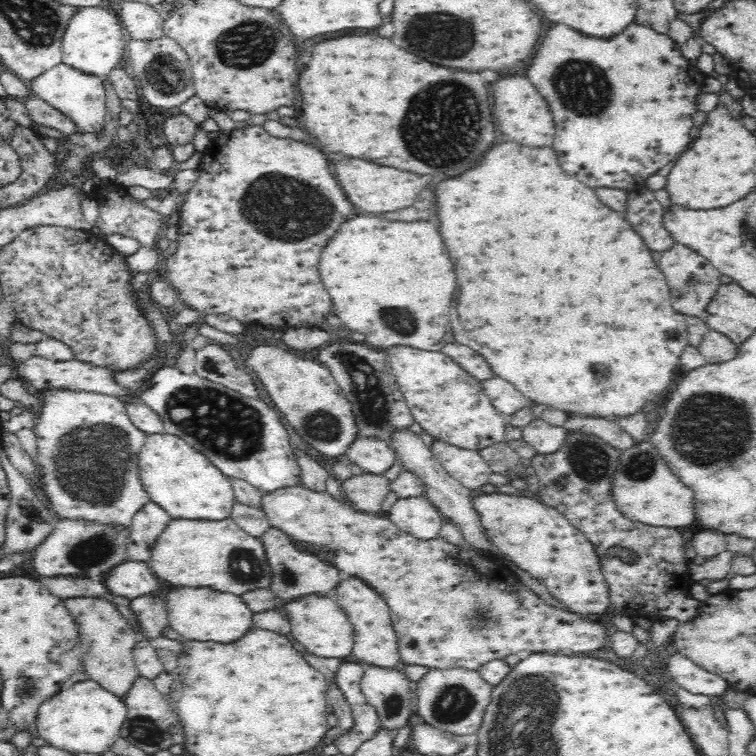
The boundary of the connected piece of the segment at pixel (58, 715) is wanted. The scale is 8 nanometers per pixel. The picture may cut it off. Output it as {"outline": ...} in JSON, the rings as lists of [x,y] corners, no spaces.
{"outline":[[[76,682],[74,686],[64,686],[58,694],[50,696],[40,704],[34,716],[36,734],[44,742],[72,752],[72,755],[86,752],[103,754],[112,749],[112,744],[120,738],[120,728],[126,719],[126,706],[123,700],[106,692],[92,682]]]}

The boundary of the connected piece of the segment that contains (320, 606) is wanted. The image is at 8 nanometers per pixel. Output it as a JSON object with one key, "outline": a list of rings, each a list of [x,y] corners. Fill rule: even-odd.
{"outline":[[[306,596],[296,602],[286,603],[284,612],[290,624],[290,634],[296,638],[308,652],[322,658],[344,658],[351,654],[353,647],[353,626],[343,608],[330,598]]]}

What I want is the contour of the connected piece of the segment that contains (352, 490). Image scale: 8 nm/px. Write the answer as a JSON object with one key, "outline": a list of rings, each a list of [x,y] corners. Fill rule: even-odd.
{"outline":[[[361,472],[341,481],[342,498],[355,509],[375,515],[381,510],[382,501],[391,491],[390,481],[384,475]]]}

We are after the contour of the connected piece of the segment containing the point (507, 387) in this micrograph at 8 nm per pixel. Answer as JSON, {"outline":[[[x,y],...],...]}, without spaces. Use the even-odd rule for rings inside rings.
{"outline":[[[492,377],[479,381],[479,383],[495,409],[503,413],[504,416],[509,416],[513,412],[530,405],[520,392],[512,384],[508,384],[506,380]]]}

